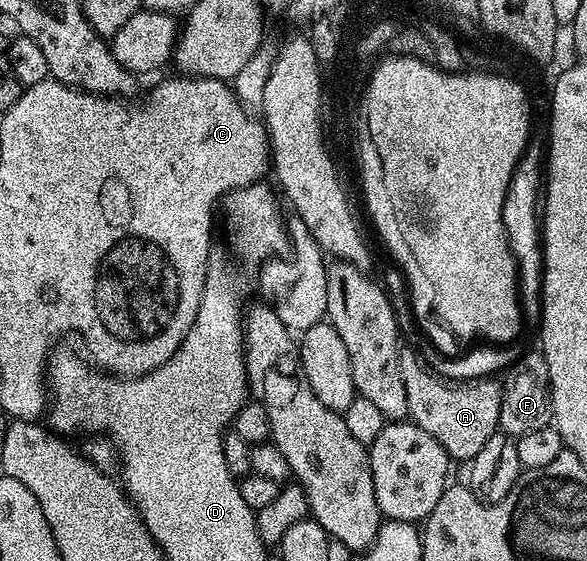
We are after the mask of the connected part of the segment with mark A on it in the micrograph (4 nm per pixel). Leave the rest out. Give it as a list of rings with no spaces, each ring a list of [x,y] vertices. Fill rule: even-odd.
[[[408,348],[400,351],[400,371],[406,384],[408,418],[415,422],[418,428],[430,432],[430,436],[434,436],[434,440],[442,444],[449,459],[472,459],[475,454],[482,452],[486,440],[498,433],[502,389],[499,381],[491,377],[461,380],[441,376],[435,369],[427,370],[420,363],[419,356]]]

